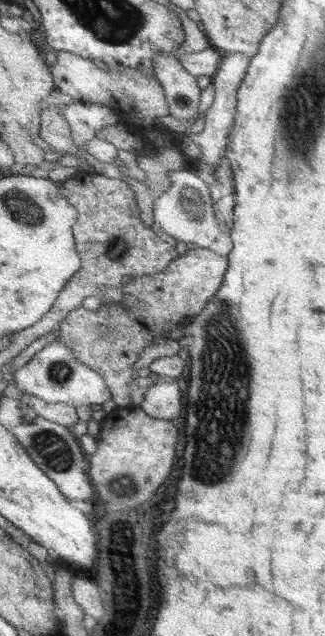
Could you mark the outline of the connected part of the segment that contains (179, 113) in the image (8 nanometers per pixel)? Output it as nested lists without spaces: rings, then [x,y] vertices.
[[[176,53],[156,56],[156,70],[167,93],[170,114],[183,122],[196,120],[203,98],[197,77],[186,69]]]

